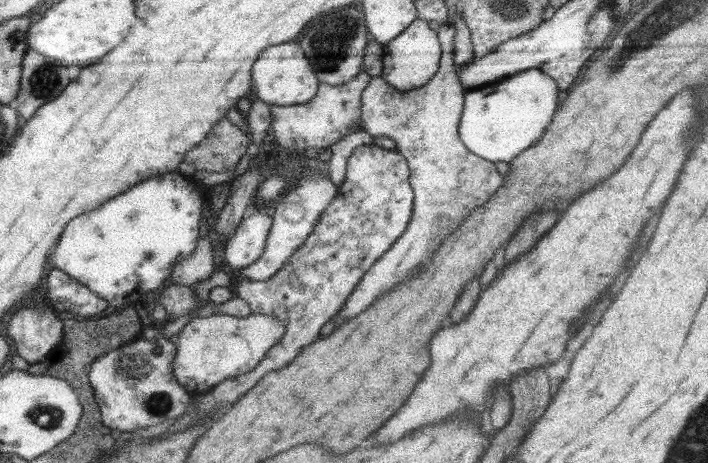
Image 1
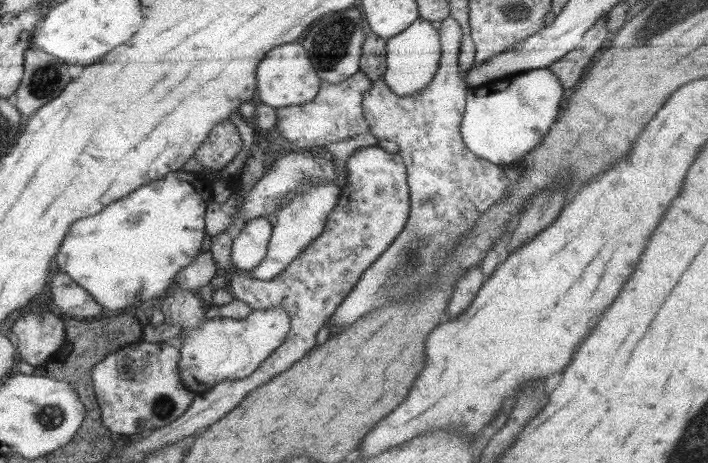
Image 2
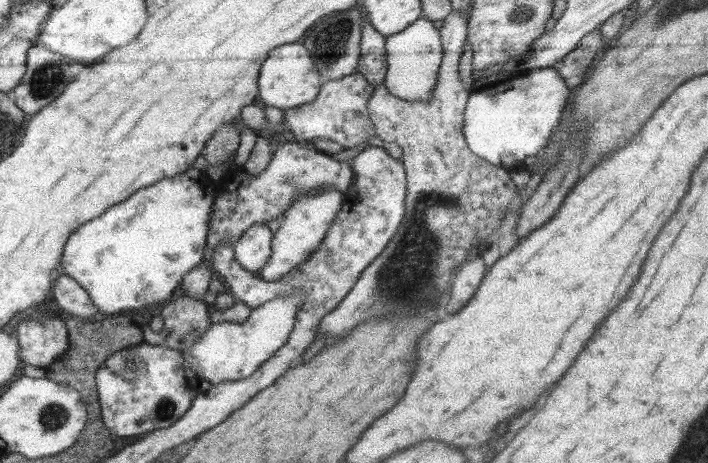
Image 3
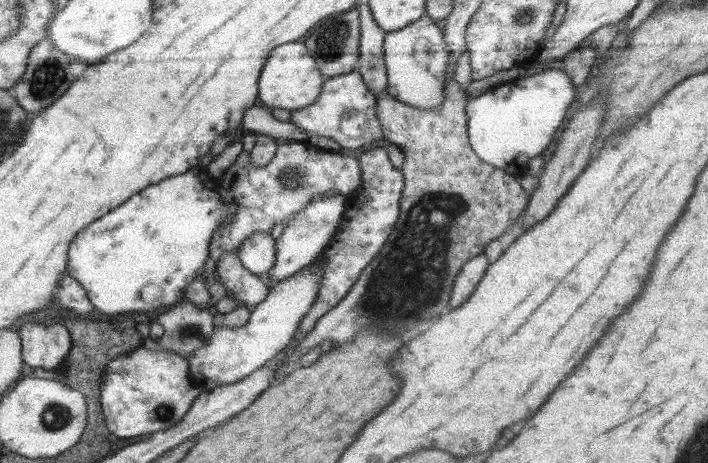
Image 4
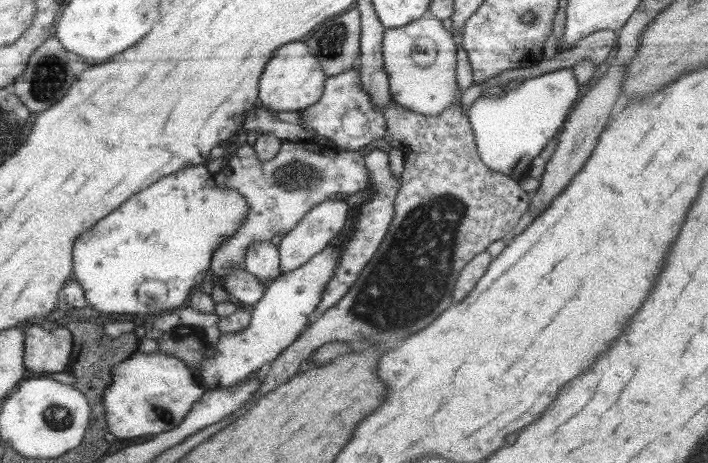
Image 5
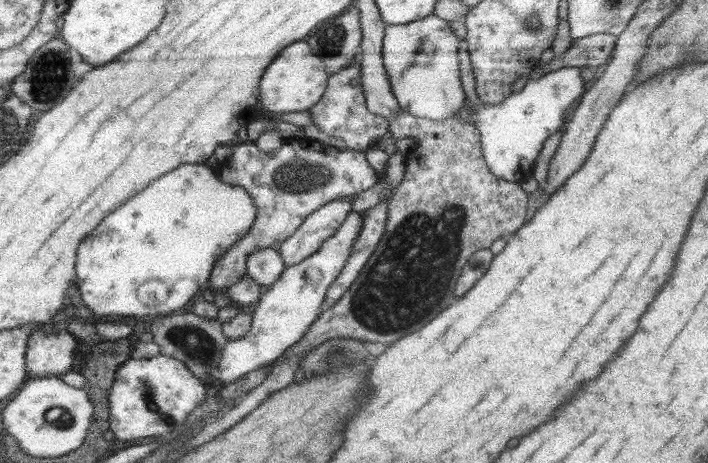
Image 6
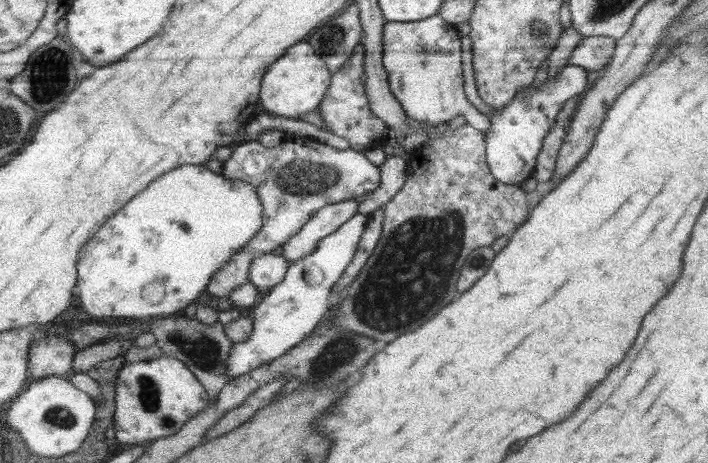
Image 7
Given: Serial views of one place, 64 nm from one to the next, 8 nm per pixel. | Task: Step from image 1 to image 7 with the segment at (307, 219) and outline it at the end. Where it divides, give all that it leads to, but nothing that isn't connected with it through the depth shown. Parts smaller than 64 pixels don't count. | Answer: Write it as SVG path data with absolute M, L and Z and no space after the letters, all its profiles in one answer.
M342 200L321 208L283 247L283 256L288 262L311 253L320 239L338 230L349 218L358 213L358 200Z

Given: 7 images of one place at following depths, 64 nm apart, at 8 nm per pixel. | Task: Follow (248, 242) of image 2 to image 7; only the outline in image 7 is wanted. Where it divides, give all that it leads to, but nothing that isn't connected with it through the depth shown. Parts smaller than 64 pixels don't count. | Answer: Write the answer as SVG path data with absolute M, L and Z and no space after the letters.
M277 252L257 256L252 259L249 266L248 280L259 289L259 292L267 293L269 289L284 280L289 263L282 254L278 255Z

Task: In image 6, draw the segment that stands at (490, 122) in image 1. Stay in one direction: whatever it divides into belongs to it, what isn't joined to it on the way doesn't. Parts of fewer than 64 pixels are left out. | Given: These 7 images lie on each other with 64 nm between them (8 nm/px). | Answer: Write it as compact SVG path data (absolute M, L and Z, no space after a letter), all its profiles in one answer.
M562 67L540 79L525 80L500 104L482 102L477 109L473 108L472 123L480 133L483 157L490 172L508 182L520 183L529 178L544 142L563 128L564 111L574 107L585 87L579 67Z

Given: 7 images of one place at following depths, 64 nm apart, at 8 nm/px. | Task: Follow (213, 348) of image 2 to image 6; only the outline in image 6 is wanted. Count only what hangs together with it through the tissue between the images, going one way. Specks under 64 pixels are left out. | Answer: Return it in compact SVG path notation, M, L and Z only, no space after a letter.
M350 211L346 220L329 236L320 248L298 264L285 267L274 284L265 288L251 316L250 330L238 340L229 339L224 345L219 364L211 370L213 379L230 384L257 368L273 364L293 344L300 342L321 313L328 287L338 278L348 255L362 230L363 216Z

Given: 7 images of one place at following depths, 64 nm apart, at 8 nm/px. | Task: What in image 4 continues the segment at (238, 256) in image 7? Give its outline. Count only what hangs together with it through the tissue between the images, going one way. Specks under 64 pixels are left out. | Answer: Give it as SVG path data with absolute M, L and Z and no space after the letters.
M307 142L278 143L274 158L266 166L255 167L250 153L242 151L236 161L215 180L221 199L236 203L237 211L215 230L209 246L214 262L227 252L237 254L239 246L257 232L271 232L273 225L286 225L295 212L300 212L314 199L342 194L345 197L359 189L362 173L359 160L340 152L327 151Z

